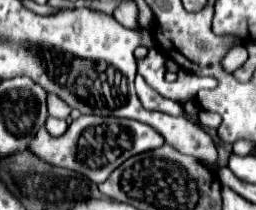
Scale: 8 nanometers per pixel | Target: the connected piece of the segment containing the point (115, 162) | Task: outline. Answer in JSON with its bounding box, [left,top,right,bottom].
[32,115,164,183]

